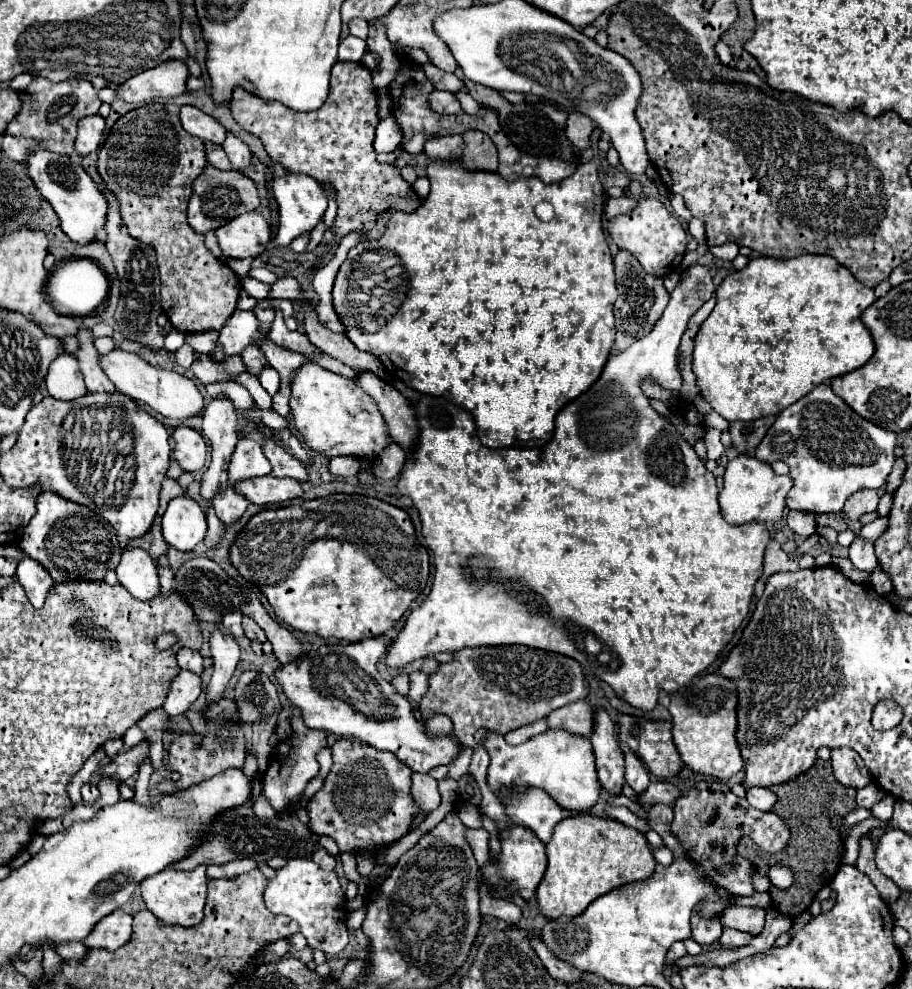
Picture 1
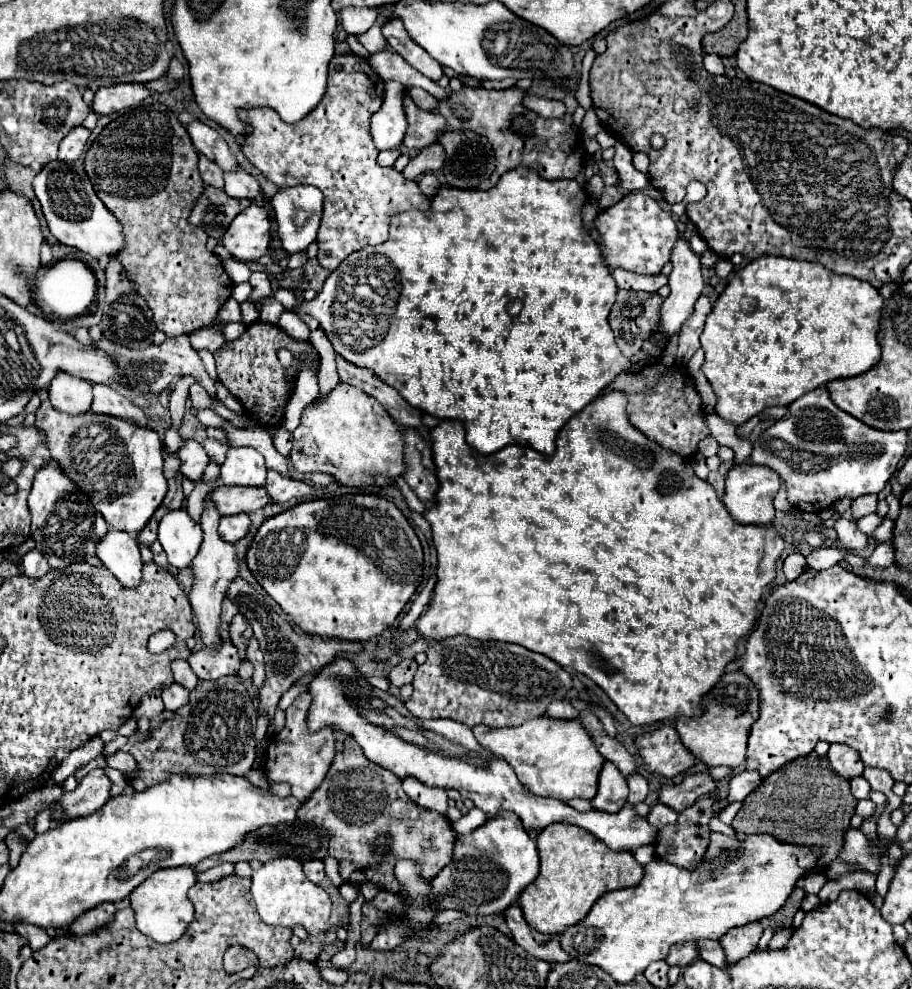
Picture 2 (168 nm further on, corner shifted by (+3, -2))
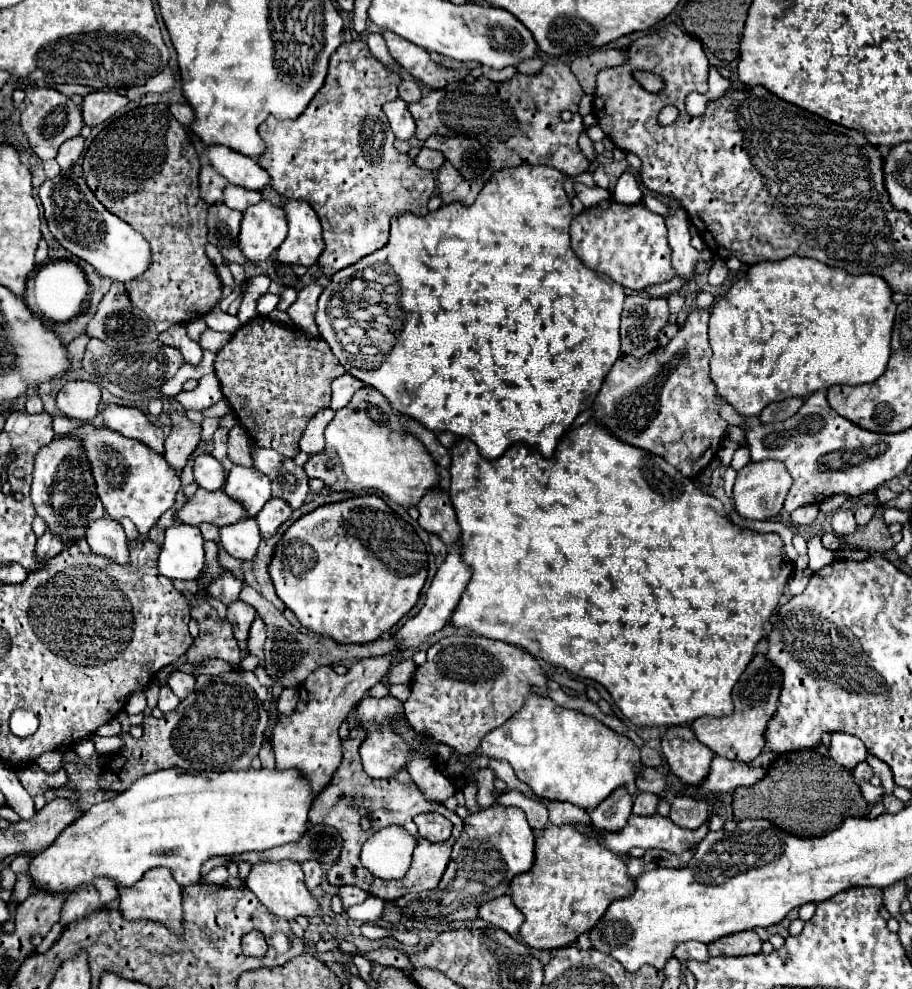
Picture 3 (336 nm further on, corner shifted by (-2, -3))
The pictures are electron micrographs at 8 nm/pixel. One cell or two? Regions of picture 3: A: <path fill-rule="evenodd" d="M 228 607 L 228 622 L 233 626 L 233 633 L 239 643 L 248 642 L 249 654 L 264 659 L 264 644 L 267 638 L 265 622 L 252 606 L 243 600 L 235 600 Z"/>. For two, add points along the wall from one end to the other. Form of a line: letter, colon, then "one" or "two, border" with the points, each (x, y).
A: two, border (256, 614), (249, 627), (247, 641)

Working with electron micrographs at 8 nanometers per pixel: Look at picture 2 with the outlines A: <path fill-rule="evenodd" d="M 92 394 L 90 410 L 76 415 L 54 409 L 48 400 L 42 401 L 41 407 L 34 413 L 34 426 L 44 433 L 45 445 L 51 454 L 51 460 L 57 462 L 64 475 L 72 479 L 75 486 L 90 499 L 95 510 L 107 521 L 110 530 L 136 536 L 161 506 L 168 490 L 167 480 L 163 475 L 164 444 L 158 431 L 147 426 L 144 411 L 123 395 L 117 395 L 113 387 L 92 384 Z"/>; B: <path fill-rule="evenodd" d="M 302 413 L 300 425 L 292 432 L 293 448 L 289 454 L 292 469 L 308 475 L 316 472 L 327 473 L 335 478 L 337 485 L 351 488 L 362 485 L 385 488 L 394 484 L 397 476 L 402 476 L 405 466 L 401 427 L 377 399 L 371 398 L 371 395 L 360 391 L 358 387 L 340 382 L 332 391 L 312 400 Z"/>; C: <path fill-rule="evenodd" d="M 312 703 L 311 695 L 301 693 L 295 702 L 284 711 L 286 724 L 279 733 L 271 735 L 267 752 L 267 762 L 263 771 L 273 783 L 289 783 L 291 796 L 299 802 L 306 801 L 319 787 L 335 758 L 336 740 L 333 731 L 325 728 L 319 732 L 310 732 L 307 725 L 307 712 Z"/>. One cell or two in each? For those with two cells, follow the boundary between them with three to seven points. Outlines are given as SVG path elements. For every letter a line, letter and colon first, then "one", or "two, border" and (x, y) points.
A: two, border (89, 410), (127, 418), (146, 426)
B: one
C: one

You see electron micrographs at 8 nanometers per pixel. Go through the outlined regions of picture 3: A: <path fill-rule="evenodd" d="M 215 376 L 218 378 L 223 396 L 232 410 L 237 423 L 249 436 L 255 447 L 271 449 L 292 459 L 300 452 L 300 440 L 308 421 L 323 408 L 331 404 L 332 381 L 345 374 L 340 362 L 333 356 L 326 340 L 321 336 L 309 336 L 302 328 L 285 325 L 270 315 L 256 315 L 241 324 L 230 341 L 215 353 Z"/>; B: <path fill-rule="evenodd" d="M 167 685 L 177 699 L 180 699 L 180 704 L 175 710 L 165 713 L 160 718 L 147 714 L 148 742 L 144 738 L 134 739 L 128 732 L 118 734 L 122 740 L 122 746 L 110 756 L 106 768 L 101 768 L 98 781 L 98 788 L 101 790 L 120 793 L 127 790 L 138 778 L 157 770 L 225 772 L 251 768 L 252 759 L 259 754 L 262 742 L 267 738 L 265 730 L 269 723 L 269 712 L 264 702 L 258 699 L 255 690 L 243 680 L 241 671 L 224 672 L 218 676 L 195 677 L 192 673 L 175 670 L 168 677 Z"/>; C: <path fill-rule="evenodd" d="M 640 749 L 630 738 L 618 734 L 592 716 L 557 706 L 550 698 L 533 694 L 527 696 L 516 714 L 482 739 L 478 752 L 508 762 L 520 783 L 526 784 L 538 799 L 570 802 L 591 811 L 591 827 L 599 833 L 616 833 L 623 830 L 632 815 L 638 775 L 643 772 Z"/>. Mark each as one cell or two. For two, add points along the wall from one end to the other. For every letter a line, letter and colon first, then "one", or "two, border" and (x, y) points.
A: one
B: two, border (196, 677), (191, 693), (180, 701)
C: two, border (632, 797), (620, 786), (590, 810)

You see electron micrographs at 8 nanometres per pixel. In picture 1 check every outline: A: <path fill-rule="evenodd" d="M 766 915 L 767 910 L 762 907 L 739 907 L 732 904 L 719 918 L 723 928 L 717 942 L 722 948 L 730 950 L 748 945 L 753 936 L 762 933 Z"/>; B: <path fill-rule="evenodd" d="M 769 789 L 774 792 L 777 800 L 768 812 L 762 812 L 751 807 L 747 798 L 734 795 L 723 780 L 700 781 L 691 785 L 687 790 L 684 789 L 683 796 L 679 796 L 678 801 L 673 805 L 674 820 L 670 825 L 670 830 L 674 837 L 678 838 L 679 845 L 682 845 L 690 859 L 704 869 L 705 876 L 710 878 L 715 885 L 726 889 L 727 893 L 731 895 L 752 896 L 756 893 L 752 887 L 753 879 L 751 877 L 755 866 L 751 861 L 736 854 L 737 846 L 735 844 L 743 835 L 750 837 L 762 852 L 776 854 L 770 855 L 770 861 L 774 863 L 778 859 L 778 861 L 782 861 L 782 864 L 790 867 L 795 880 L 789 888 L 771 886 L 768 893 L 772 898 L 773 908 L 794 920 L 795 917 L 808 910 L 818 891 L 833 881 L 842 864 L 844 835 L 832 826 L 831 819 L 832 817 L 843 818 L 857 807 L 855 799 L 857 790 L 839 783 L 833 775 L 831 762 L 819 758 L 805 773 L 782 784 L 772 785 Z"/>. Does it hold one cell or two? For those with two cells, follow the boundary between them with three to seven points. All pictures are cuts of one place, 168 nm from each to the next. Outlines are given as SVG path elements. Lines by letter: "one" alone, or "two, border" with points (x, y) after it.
A: two, border (723, 926), (736, 928), (753, 935)
B: two, border (769, 810), (774, 812), (784, 822), (789, 831), (789, 838), (785, 848), (775, 853)

